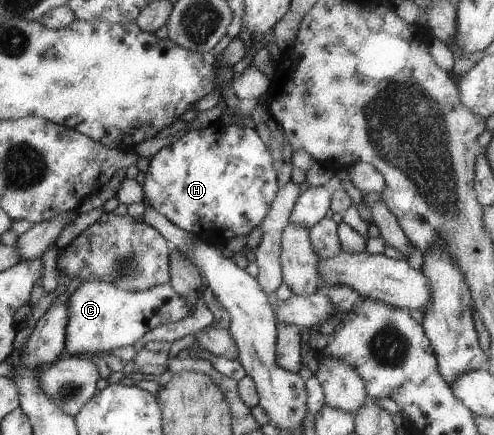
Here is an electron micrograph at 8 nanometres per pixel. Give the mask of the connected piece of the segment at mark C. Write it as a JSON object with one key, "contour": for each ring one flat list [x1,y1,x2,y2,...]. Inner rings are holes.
{"contour":[[101,279,83,281,66,302,69,307,67,337,64,352,70,355,109,353,127,345,134,345,154,328,181,321,193,313,170,283,153,285,151,289,132,291]]}

